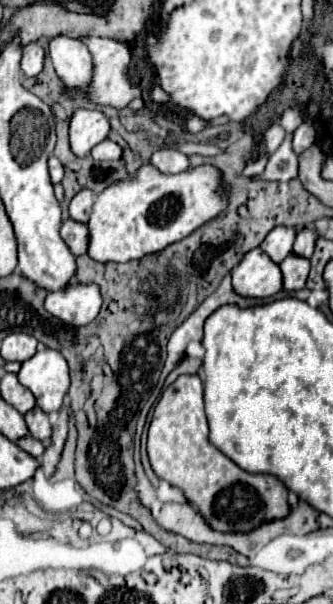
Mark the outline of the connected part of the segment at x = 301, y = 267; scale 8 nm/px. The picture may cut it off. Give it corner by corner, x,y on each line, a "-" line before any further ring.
287,255
279,265
283,271
283,289
285,291
299,291
305,287
305,279
309,273
309,261
297,255

